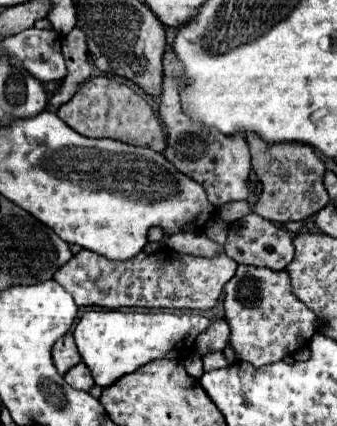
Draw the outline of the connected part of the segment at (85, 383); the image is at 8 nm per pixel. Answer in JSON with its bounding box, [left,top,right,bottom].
[65,362,95,392]

